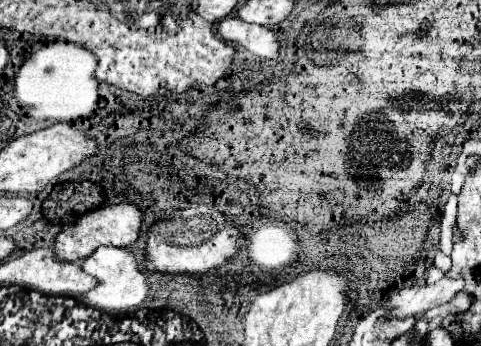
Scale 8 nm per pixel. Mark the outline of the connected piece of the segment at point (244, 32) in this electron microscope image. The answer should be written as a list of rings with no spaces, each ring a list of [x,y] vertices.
[[[228,17],[218,25],[218,33],[222,35],[222,39],[238,43],[262,59],[276,59],[278,57],[280,39],[268,27],[244,23],[238,17]]]

